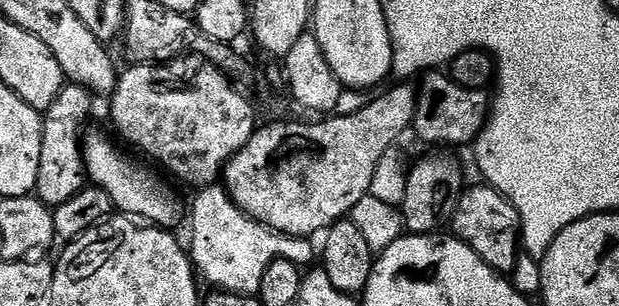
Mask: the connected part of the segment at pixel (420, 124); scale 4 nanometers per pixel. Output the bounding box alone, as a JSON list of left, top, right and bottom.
[413,70,491,149]

